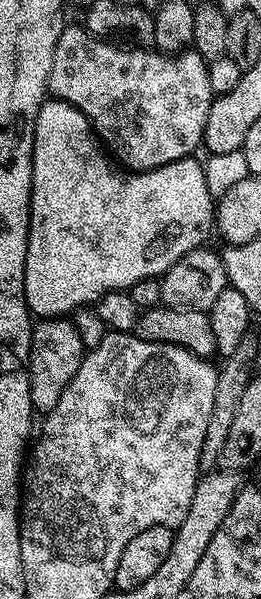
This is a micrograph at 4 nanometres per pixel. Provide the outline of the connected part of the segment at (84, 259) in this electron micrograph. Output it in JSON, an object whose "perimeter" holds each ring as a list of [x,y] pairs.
{"perimeter":[[[51,96],[43,103],[37,112],[37,120],[33,128],[33,184],[31,185],[31,227],[27,237],[27,255],[25,256],[25,280],[23,291],[27,308],[36,319],[61,318],[74,315],[76,311],[90,307],[106,294],[115,291],[130,291],[133,284],[145,281],[146,278],[159,278],[181,256],[190,250],[200,249],[207,238],[207,233],[212,233],[215,226],[215,212],[217,202],[205,184],[203,162],[198,157],[182,158],[173,164],[165,164],[161,168],[128,172],[120,168],[113,161],[112,155],[105,149],[100,137],[91,129],[91,121],[81,113],[77,107],[60,98]]]}

